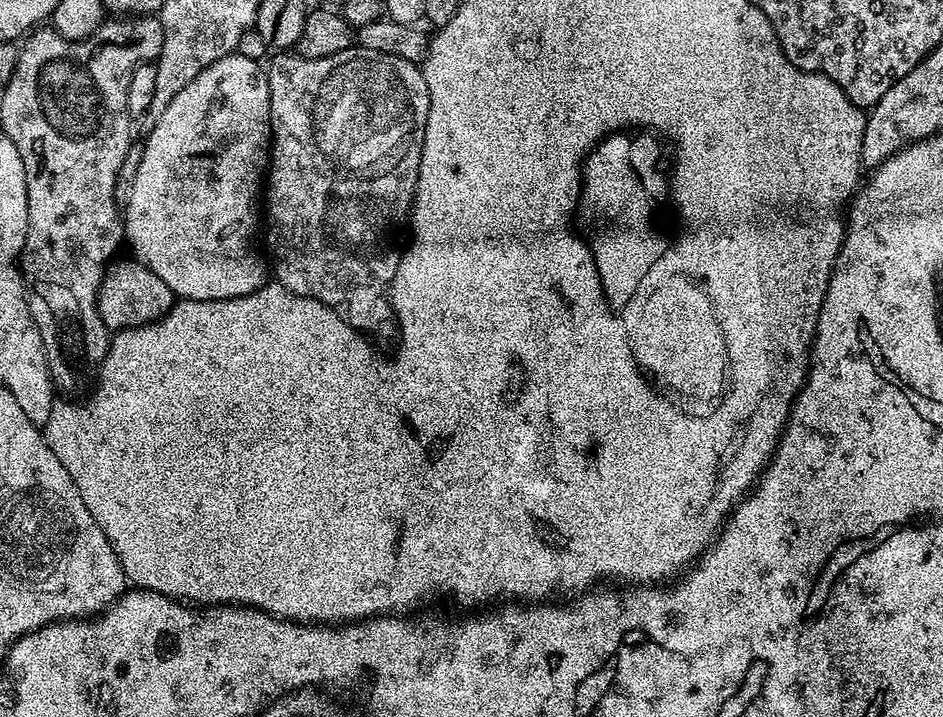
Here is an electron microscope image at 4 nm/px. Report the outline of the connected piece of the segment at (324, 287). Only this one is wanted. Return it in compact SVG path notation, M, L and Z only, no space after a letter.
M353 46L326 58L306 59L299 54L276 54L272 65L267 65L268 93L270 94L270 118L272 139L270 163L266 169L266 228L268 224L268 252L270 268L275 283L281 284L299 296L314 298L333 308L351 328L363 332L373 341L388 340L397 335L396 316L389 300L390 285L398 270L401 249L396 248L396 231L405 227L412 211L412 199L416 193L416 179L420 173L420 159L424 145L426 118L430 114L430 94L426 90L423 71L413 61L403 60L394 54L378 50L366 50Z

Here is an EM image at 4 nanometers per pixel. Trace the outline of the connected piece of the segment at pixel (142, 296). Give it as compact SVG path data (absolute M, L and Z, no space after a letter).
M135 258L128 260L113 259L104 269L104 277L100 289L96 291L98 314L109 330L137 328L143 324L151 324L154 320L162 319L172 309L174 297L170 286L154 274L145 264Z

